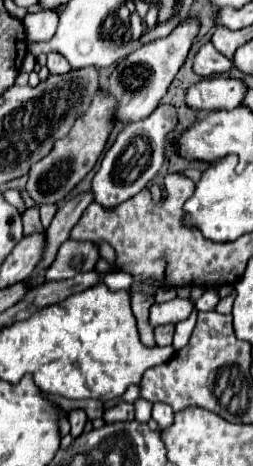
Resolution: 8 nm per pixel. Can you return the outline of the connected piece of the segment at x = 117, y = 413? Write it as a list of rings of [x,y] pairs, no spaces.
[[[118,402],[114,408],[104,412],[106,422],[120,422],[120,420],[134,420],[134,406],[128,402]]]

